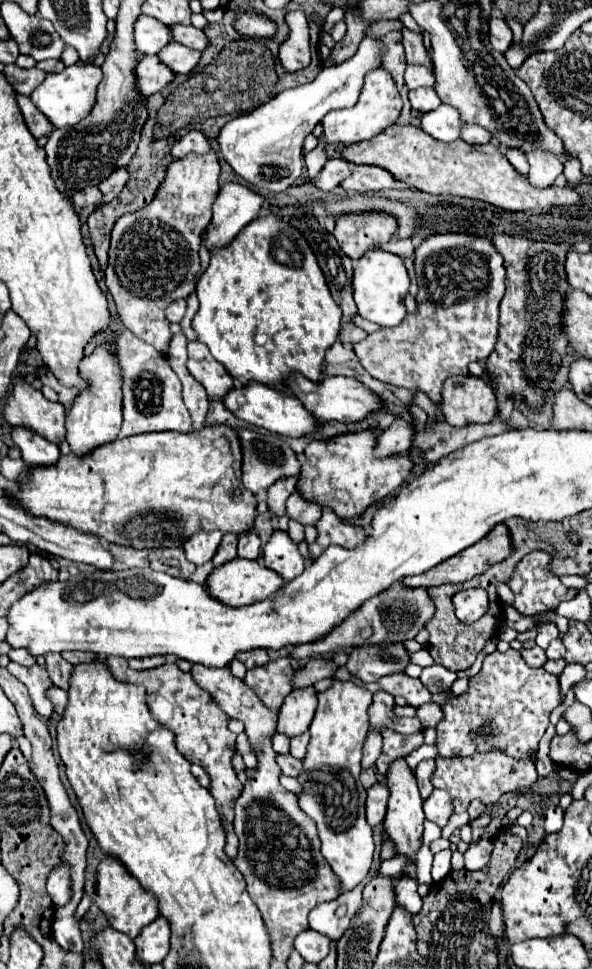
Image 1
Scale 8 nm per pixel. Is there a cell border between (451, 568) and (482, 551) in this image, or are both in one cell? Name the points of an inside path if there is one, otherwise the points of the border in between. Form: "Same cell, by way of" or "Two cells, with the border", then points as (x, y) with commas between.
Same cell, by way of (471, 561)

